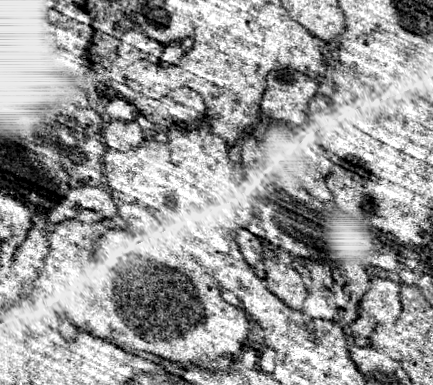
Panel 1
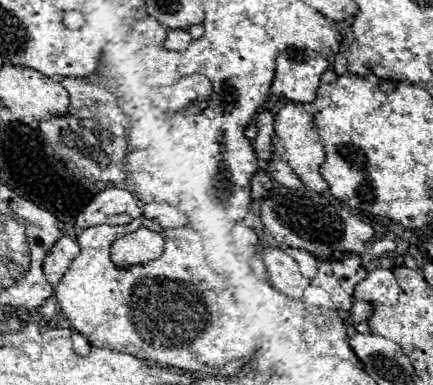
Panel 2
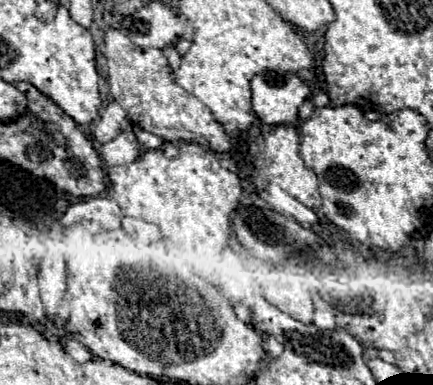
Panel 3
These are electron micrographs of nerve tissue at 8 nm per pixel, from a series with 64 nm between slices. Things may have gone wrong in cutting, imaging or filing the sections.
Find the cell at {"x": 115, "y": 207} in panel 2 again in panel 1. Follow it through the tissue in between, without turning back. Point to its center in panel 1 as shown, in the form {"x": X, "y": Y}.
{"x": 85, "y": 203}

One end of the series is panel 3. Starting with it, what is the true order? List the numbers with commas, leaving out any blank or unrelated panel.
3, 1, 2

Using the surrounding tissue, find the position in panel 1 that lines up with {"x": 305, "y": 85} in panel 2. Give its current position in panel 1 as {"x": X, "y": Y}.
{"x": 294, "y": 105}

